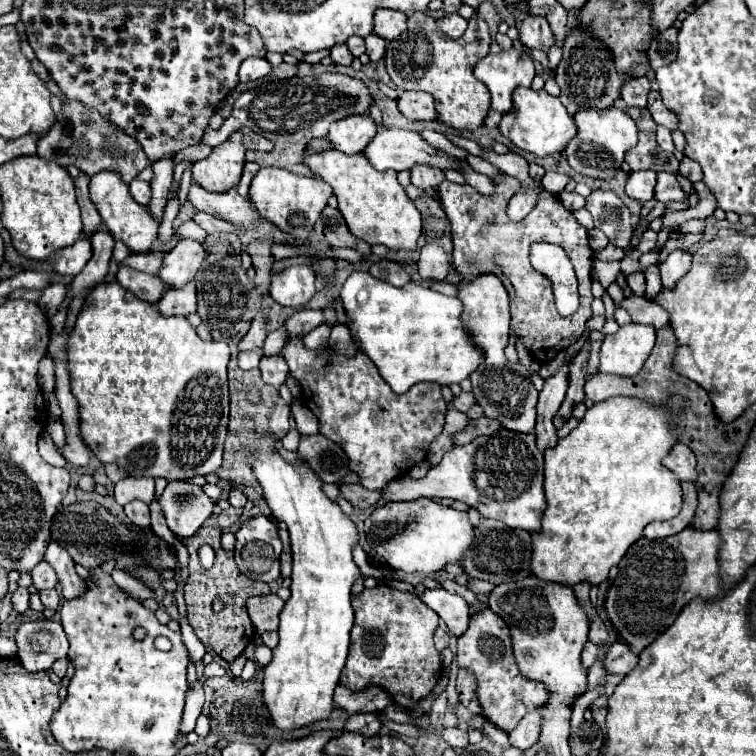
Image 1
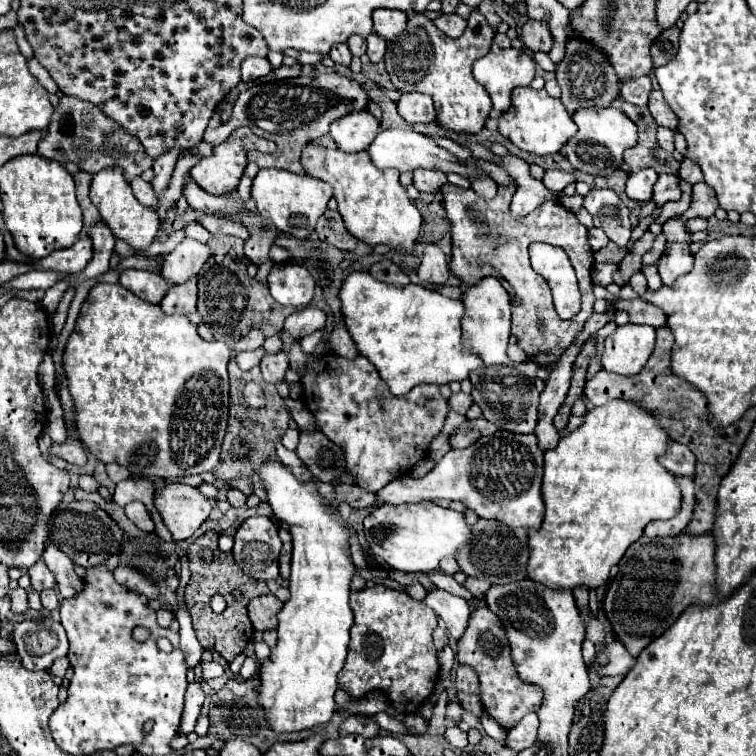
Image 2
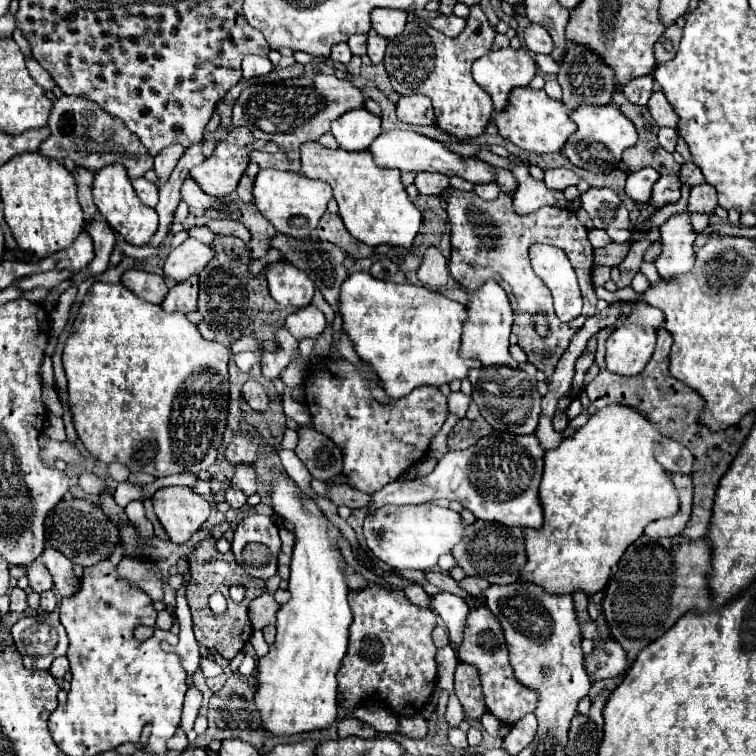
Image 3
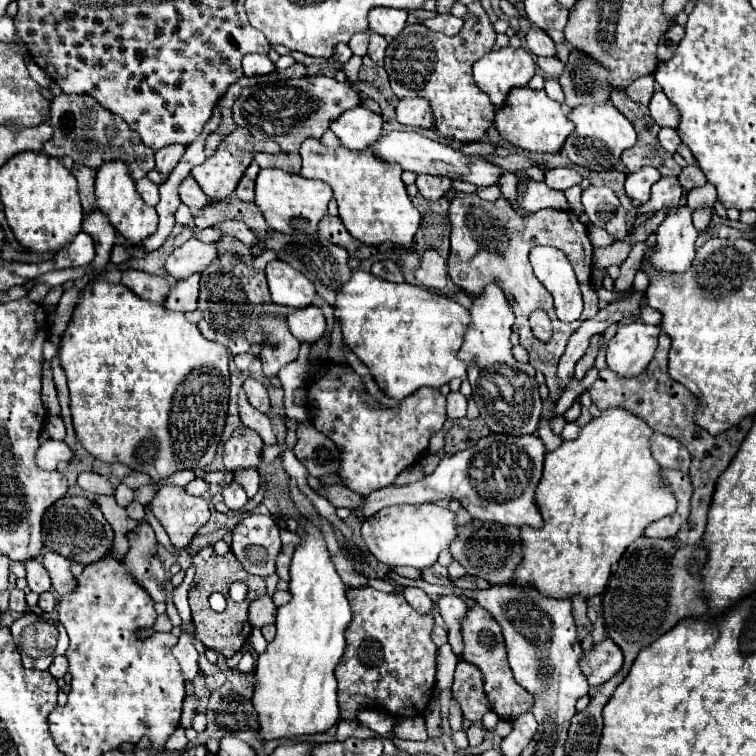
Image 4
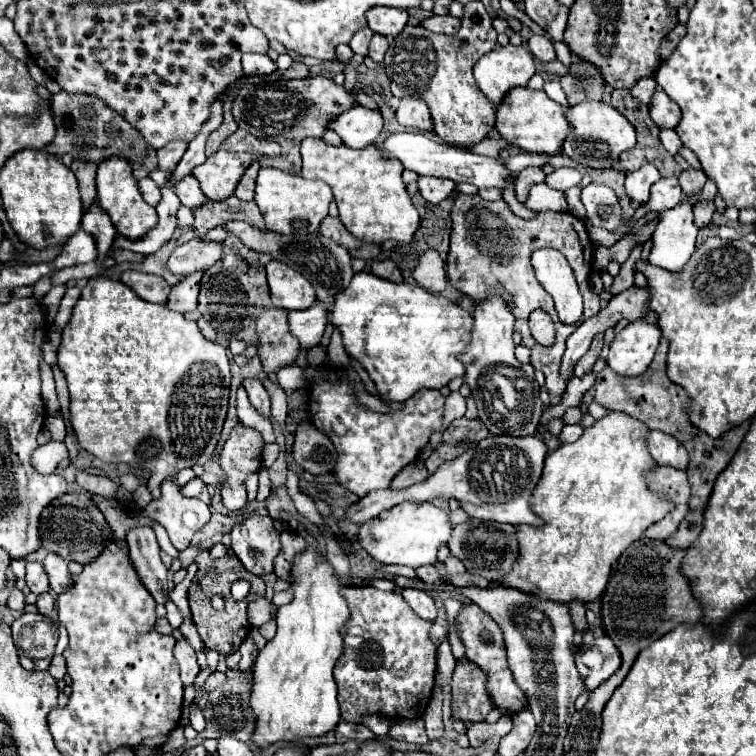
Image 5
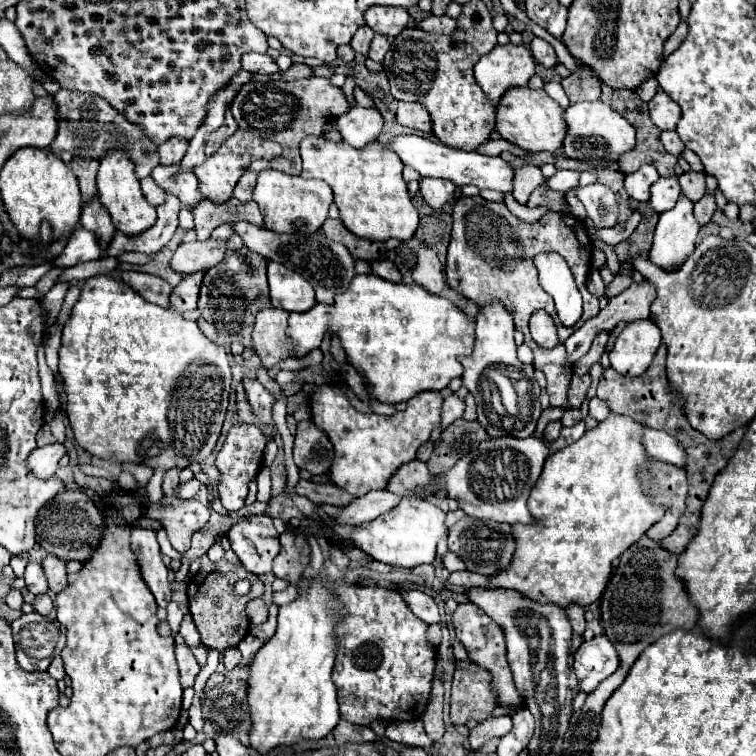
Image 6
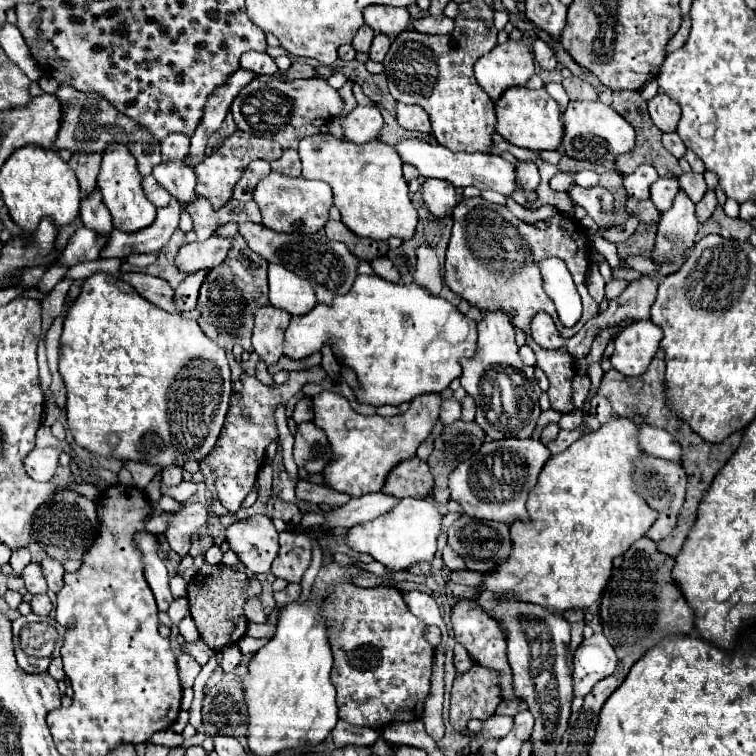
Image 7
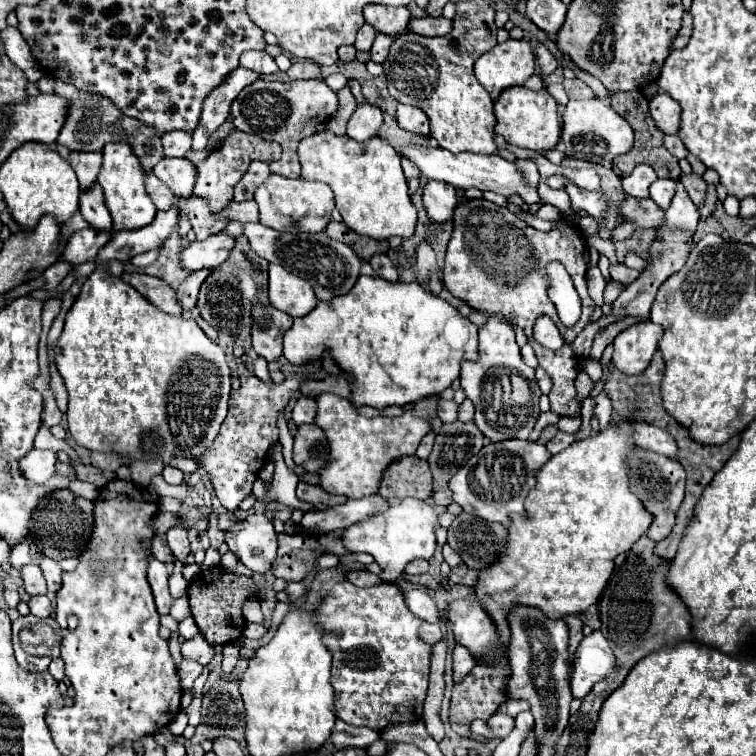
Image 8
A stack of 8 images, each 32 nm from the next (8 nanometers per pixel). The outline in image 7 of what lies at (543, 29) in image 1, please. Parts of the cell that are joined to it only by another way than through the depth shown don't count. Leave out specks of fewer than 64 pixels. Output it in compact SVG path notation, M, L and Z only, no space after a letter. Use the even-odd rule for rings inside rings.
M542 40L534 42L534 56L536 56L536 62L542 66L542 70L554 70L558 66L558 60L556 60L554 52Z

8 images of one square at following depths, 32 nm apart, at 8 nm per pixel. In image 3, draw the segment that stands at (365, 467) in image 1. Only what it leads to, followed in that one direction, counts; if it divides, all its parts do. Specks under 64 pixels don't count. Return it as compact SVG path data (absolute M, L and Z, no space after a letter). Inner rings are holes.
M326 358L314 364L304 384L314 428L332 438L342 450L342 474L348 478L348 486L366 494L384 488L416 466L426 456L432 436L438 434L448 416L446 396L434 386L420 386L406 398L384 406L372 398L370 382L378 382L372 370L358 372L346 360Z

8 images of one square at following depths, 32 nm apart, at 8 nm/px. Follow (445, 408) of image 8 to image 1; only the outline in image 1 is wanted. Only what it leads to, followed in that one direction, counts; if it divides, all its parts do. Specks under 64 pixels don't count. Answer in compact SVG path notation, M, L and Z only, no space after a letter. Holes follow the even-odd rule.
M460 392L458 396L452 398L452 408L460 410L460 412L466 412L466 410L468 410L470 406L474 406L474 404L476 404L476 400L472 398L470 392Z

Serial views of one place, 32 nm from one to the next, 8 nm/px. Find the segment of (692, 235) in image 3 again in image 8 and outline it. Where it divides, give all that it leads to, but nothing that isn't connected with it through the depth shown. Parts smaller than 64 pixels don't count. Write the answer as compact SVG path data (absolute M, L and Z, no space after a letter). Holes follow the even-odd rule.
M676 180L676 194L672 198L670 208L666 210L666 222L664 222L664 226L690 230L694 234L694 230L698 226L698 220L700 220L698 208L690 200L690 196L688 196L686 188L682 186L682 182Z

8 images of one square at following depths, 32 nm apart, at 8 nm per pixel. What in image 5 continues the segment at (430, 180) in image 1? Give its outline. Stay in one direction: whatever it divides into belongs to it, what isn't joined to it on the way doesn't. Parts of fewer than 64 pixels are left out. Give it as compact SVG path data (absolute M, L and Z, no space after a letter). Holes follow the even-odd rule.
M420 176L420 178L418 178L418 188L420 188L420 194L424 196L426 202L438 206L440 202L444 202L446 198L452 196L456 184L454 184L454 182L448 182L446 178Z

